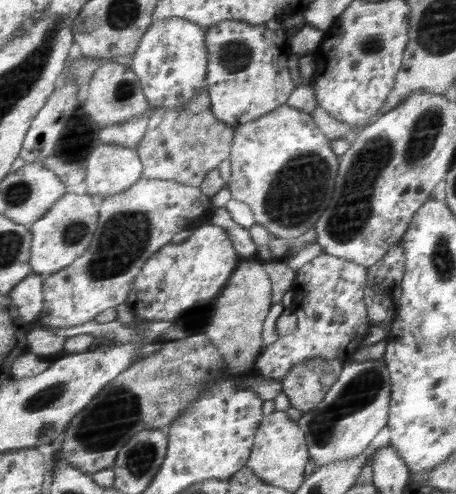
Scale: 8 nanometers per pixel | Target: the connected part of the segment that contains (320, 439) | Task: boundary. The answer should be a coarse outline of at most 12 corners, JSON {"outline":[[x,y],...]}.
{"outline":[[384,359],[347,360],[298,420],[315,468],[356,458],[389,425]]}

